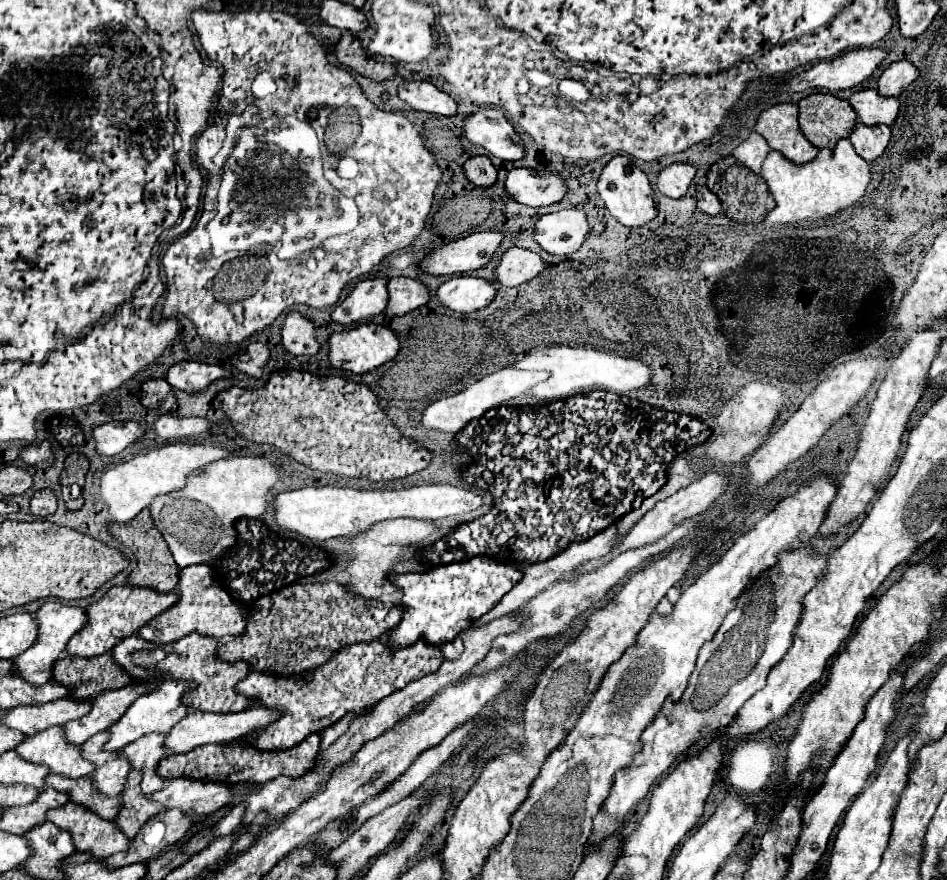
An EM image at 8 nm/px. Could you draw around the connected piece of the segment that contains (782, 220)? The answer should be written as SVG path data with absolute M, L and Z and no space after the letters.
M840 140L834 150L820 150L818 156L804 164L796 166L782 158L780 152L770 152L762 166L762 178L768 184L768 190L772 192L776 200L776 208L766 216L768 222L774 224L792 224L800 220L816 220L830 216L838 210L844 210L852 204L856 204L864 192L866 186L872 180L870 164L864 162L852 148L848 140Z

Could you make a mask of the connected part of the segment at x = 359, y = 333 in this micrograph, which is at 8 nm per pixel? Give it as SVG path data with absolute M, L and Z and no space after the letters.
M360 324L356 328L336 332L330 336L330 364L340 370L350 370L356 374L370 372L386 362L390 362L400 350L400 340L396 332L384 324Z

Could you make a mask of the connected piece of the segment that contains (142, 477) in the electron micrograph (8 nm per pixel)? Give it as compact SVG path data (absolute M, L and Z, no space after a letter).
M174 442L162 448L154 448L148 450L146 454L140 454L132 460L126 460L106 470L100 480L100 496L108 504L114 522L130 522L142 508L148 508L156 496L184 488L190 472L228 456L232 456L228 450L220 446L204 446L204 444Z

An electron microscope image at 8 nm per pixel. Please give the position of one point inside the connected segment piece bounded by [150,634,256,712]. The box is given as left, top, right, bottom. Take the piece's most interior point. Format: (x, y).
(195, 658)

